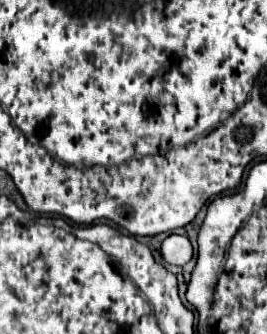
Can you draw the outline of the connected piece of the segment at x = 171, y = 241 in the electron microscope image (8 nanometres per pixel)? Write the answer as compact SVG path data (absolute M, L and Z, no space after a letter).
M171 234L161 244L161 258L167 264L183 266L183 264L187 264L191 260L191 256L193 256L193 248L191 248L191 242L189 242L187 236Z

